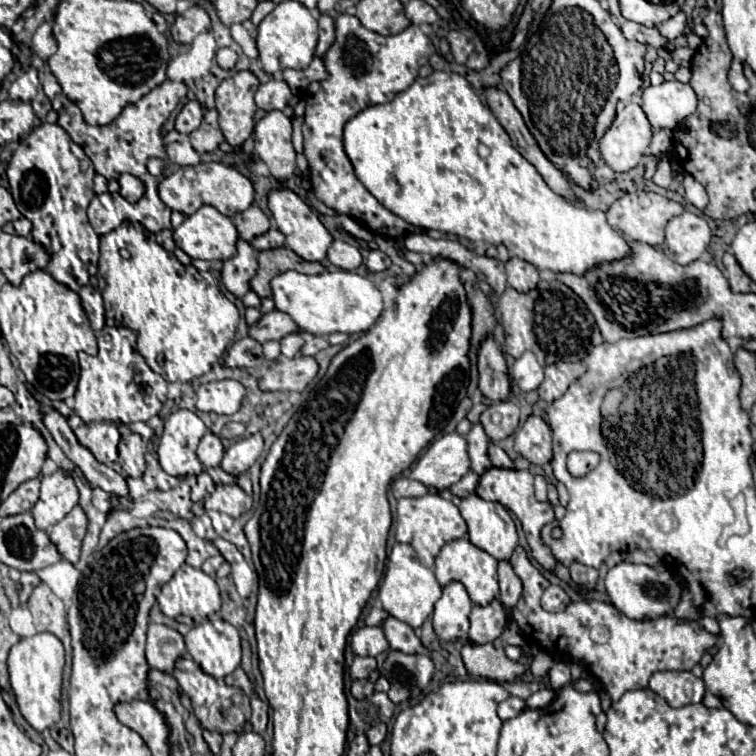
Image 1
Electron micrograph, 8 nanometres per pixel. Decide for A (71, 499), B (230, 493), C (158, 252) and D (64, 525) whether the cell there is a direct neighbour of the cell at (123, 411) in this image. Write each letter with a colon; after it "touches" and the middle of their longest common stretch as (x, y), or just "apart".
A: apart
B: apart
C: touches (141, 354)
D: apart

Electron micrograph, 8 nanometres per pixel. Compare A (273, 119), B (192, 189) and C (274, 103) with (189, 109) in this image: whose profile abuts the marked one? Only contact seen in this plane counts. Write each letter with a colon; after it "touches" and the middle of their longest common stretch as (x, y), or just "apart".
A: apart
B: apart
C: apart

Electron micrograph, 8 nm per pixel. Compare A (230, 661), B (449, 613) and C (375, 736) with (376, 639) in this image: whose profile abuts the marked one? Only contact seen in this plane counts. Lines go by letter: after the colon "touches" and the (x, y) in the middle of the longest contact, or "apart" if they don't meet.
A: apart
B: apart
C: apart

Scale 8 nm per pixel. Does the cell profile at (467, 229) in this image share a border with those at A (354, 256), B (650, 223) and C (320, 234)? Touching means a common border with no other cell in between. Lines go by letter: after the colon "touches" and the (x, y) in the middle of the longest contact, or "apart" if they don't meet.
A: apart
B: touches (616, 229)
C: apart

